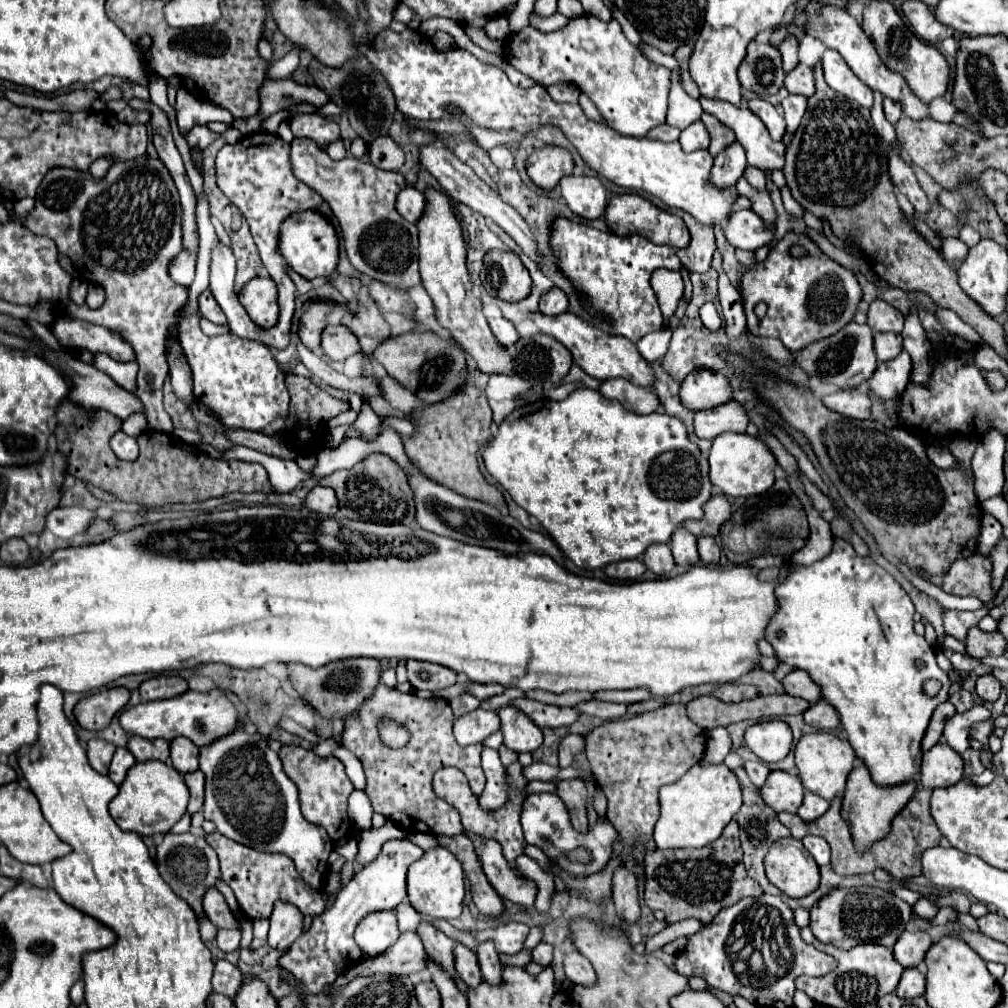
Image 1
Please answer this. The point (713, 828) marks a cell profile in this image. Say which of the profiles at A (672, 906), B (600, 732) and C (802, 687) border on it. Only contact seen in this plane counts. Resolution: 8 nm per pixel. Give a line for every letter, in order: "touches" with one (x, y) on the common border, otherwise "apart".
A: touches (695, 848)
B: touches (658, 795)
C: apart

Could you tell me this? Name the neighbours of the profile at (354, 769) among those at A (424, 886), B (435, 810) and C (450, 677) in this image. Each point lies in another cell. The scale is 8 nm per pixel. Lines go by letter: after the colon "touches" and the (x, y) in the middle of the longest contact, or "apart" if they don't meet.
A: apart
B: touches (359, 760)
C: apart

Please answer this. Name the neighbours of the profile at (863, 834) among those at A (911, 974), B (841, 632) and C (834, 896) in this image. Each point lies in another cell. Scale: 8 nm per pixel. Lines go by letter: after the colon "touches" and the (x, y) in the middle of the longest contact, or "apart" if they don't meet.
A: apart
B: touches (879, 785)
C: apart

